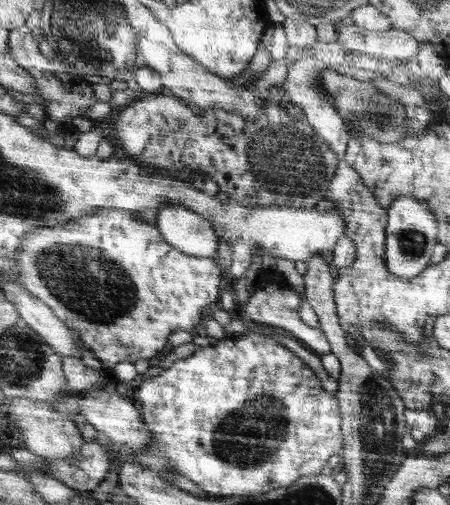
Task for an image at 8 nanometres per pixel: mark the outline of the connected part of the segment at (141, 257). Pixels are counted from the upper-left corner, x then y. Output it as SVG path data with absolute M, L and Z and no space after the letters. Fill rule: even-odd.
M102 208L94 211L93 215L70 219L68 223L63 225L36 227L29 235L25 236L21 251L17 254L17 261L21 268L21 284L25 284L30 292L45 300L54 309L56 315L70 329L80 335L82 342L94 352L95 358L102 361L103 366L110 368L114 368L115 364L119 362L135 363L138 360L155 357L162 350L162 346L168 346L166 340L170 336L170 330L191 331L200 322L202 310L220 298L222 276L220 276L220 268L216 266L216 262L212 262L212 258L188 256L186 253L180 252L164 239L158 227L146 223L136 211Z

